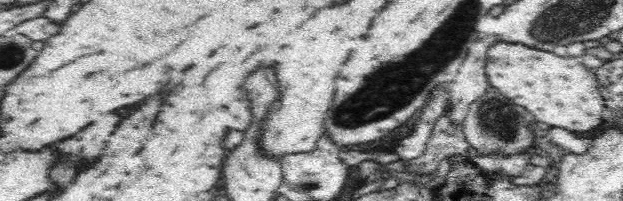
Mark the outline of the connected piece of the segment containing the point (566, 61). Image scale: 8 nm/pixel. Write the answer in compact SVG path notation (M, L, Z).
M499 43L489 49L485 71L493 87L513 103L531 111L541 123L573 133L585 133L603 123L601 111L605 109L605 99L601 97L601 85L595 75L573 57L559 57L549 51L529 49L515 43Z

